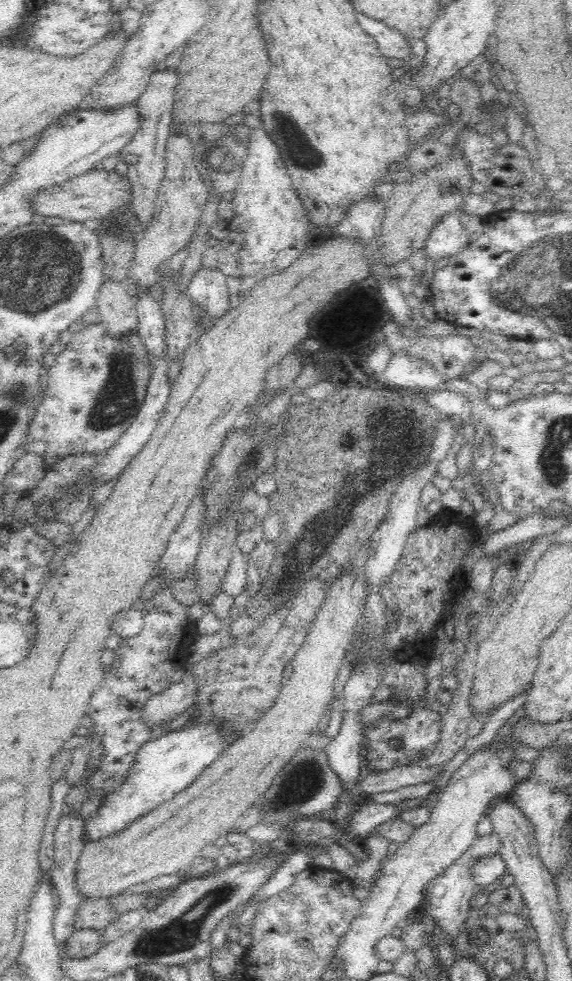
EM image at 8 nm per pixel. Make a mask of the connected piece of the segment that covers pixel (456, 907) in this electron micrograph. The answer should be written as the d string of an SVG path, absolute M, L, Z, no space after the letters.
M490 833L489 835L478 835L473 843L469 846L468 850L465 850L451 862L449 867L446 867L442 874L439 874L436 878L433 878L425 888L425 898L422 903L422 909L426 910L433 916L436 925L440 925L444 933L442 936L452 944L462 928L464 928L464 922L470 912L468 901L474 897L475 883L470 881L470 874L474 864L480 860L480 858L486 858L486 856L496 856L500 854L502 848L502 839L498 833Z

